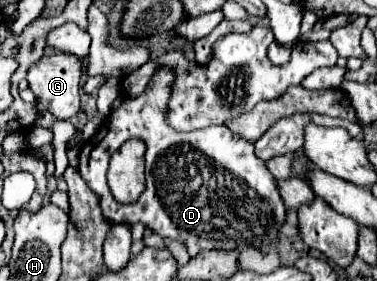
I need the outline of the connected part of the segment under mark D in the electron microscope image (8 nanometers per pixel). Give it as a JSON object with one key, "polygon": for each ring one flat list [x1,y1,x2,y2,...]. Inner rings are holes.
{"polygon":[[159,67,147,89,133,99,127,97,109,115,103,127,79,149,79,175,99,197,101,211,107,201,109,221,125,225,139,221,161,237,185,243,189,255,197,255,205,249,257,249,257,239,265,245,271,243,285,221,285,205,277,191,277,179,273,179,267,171,265,161,255,155,253,143,231,133,225,125,175,131,167,123,167,101,171,97,173,83,175,73,169,67],[131,137,141,137,147,145,147,187,137,203,121,205,113,199,105,175,109,155]]}

